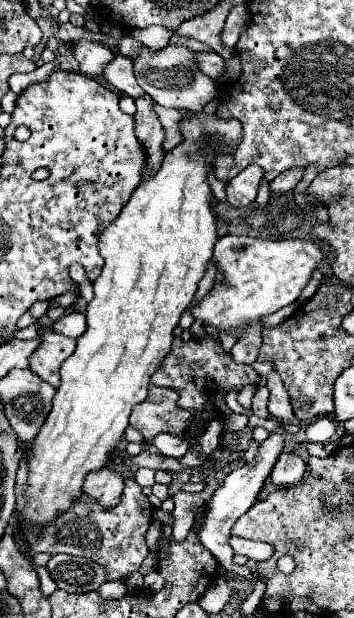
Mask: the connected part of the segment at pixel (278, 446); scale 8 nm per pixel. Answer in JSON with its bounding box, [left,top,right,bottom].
[198,433,284,577]

